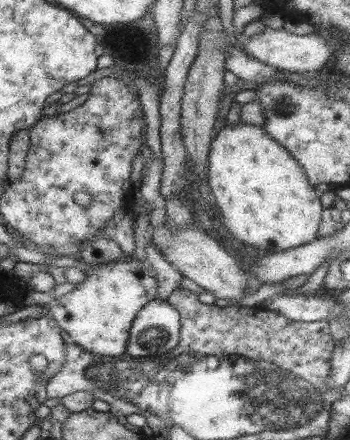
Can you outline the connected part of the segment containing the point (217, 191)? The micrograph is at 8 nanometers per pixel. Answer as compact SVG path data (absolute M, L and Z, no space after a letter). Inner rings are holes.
M241 120L232 126L225 126L214 135L207 165L208 185L216 202L218 221L223 233L234 238L246 250L254 248L260 254L258 257L266 257L270 252L283 252L318 238L316 233L323 211L319 190L310 185L300 164L281 144L272 140L263 127L246 124Z

